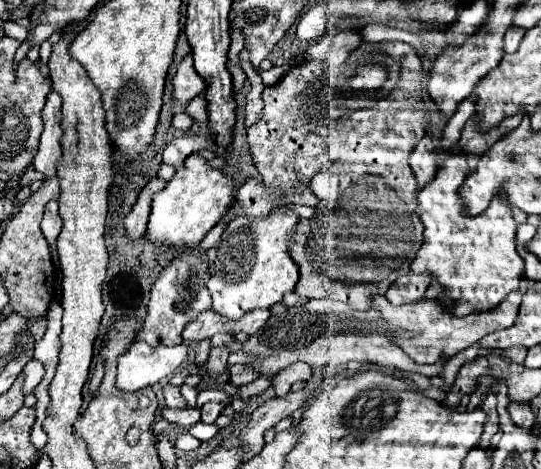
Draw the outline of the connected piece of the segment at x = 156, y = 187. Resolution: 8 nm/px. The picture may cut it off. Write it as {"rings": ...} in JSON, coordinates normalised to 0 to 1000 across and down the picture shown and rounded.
{"rings":[[[285,377],[285,382],[277,382],[277,390],[259,407],[251,437],[244,441],[244,450],[240,450],[237,463],[229,467],[229,484],[233,484],[237,505],[255,510],[255,505],[262,505],[262,501],[270,497],[274,463],[277,463],[277,446],[281,446],[281,441],[277,441],[277,437],[281,437],[281,416],[292,412],[303,394],[307,394],[303,382]]]}

